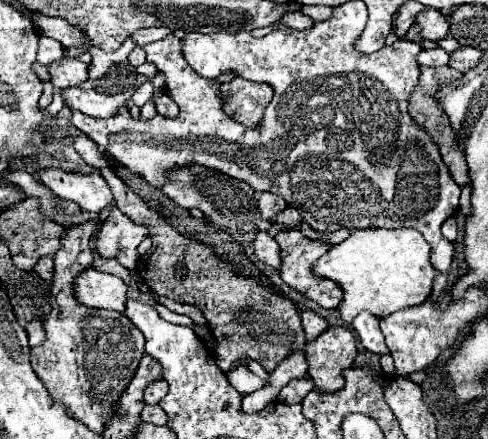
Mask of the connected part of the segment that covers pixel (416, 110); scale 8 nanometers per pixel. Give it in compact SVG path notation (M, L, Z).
M438 66L438 68L420 68L420 82L418 82L418 88L414 88L414 92L410 94L410 100L408 100L408 112L412 116L412 120L432 136L432 140L438 144L438 150L442 154L442 160L444 164L448 166L452 178L456 180L456 184L464 186L464 184L470 184L470 176L468 176L468 166L466 166L466 160L464 160L464 154L460 150L460 144L452 132L452 126L444 114L444 110L436 104L434 100L434 92L438 90L438 86L442 82L448 82L448 80L456 80L460 78L462 74L450 66Z

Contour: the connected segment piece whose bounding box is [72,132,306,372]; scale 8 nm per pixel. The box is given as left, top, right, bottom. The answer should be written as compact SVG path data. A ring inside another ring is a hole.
M82 132L74 136L74 150L82 156L86 164L100 170L104 180L108 182L116 206L138 224L146 226L152 238L152 248L140 256L138 270L142 280L158 294L172 298L176 302L194 304L206 316L208 328L216 340L216 360L222 368L230 368L230 364L238 360L252 358L266 372L272 372L292 350L304 348L306 338L300 322L300 312L296 306L284 298L274 294L272 290L260 286L254 278L238 276L230 266L224 266L210 246L204 246L196 240L182 236L174 230L158 212L150 210L138 194L134 194L112 170L110 156L100 152L100 148ZM156 228L156 234L154 234Z

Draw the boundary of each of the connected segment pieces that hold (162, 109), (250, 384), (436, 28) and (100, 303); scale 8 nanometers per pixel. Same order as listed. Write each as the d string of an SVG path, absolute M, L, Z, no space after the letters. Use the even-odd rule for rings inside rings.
M166 94L154 98L154 106L156 106L158 114L162 114L162 116L168 116L168 118L178 116L178 106L176 106L174 100L170 100L170 96L166 96Z
M238 364L234 370L230 370L228 374L228 380L230 380L230 384L242 394L242 396L246 396L246 394L250 394L250 392L254 392L254 390L260 390L262 386L264 386L264 382L256 376L256 374L252 374L244 364Z
M424 8L420 14L418 14L418 20L416 24L422 28L422 38L426 40L432 40L432 42L438 42L442 38L448 36L448 22L446 22L446 16L442 16L438 10L434 8Z
M94 268L74 278L74 296L78 296L78 302L88 308L122 312L126 308L126 292L128 286L124 280L112 274L102 274Z

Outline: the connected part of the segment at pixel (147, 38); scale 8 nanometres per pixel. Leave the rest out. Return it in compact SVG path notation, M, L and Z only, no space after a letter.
M142 28L142 30L136 30L134 34L130 34L130 38L136 42L136 46L146 46L150 42L156 42L156 40L162 40L162 36L168 36L172 34L172 30L168 28Z

